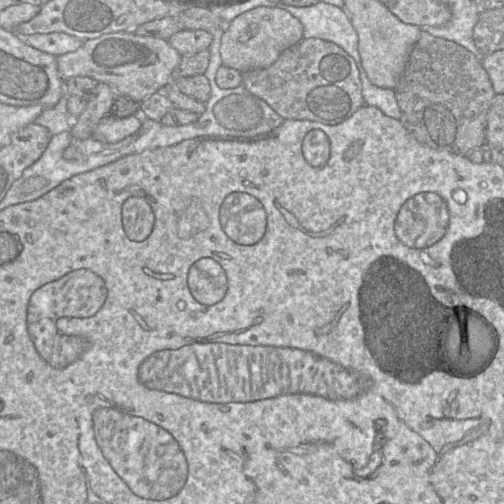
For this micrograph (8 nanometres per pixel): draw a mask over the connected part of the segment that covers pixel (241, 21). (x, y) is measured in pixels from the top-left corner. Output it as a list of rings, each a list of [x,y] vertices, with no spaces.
[[[255,7],[238,15],[229,24],[224,24],[223,22],[223,27],[221,28],[224,31],[220,45],[222,63],[226,67],[236,69],[241,73],[269,67],[279,58],[283,51],[298,44],[304,39],[302,23],[289,12],[281,8]]]

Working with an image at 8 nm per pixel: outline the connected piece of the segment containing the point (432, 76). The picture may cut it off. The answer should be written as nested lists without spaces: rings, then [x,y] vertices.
[[[421,30],[394,93],[401,112],[399,121],[419,143],[461,156],[486,143],[487,115],[496,93],[481,61],[463,46]]]

